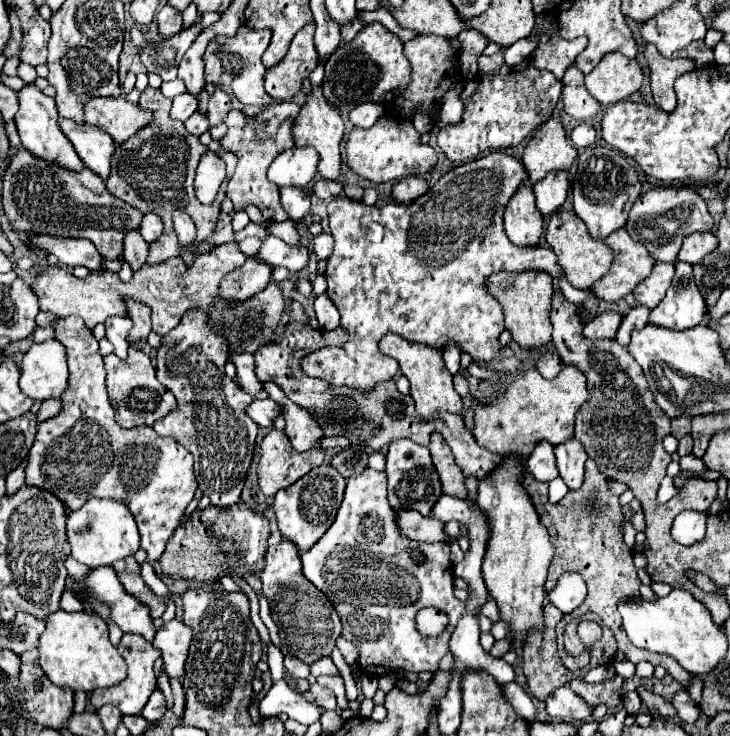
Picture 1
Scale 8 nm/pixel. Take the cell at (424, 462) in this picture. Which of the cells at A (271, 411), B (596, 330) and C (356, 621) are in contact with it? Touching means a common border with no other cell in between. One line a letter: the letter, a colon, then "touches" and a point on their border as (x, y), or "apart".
A: apart
B: apart
C: touches (386, 492)

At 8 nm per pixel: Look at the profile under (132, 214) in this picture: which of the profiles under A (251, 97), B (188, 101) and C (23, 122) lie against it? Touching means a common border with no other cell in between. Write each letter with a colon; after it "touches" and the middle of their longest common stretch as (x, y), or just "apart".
A: apart
B: apart
C: touches (51, 160)

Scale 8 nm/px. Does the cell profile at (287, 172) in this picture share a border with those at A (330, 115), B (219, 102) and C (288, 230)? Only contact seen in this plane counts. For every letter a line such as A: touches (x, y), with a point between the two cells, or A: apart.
A: touches (315, 150)
B: apart
C: apart

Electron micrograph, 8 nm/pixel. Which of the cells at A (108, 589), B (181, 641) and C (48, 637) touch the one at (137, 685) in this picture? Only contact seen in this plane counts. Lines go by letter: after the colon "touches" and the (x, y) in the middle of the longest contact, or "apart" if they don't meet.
A: touches (140, 635)
B: touches (156, 648)
C: touches (118, 682)

